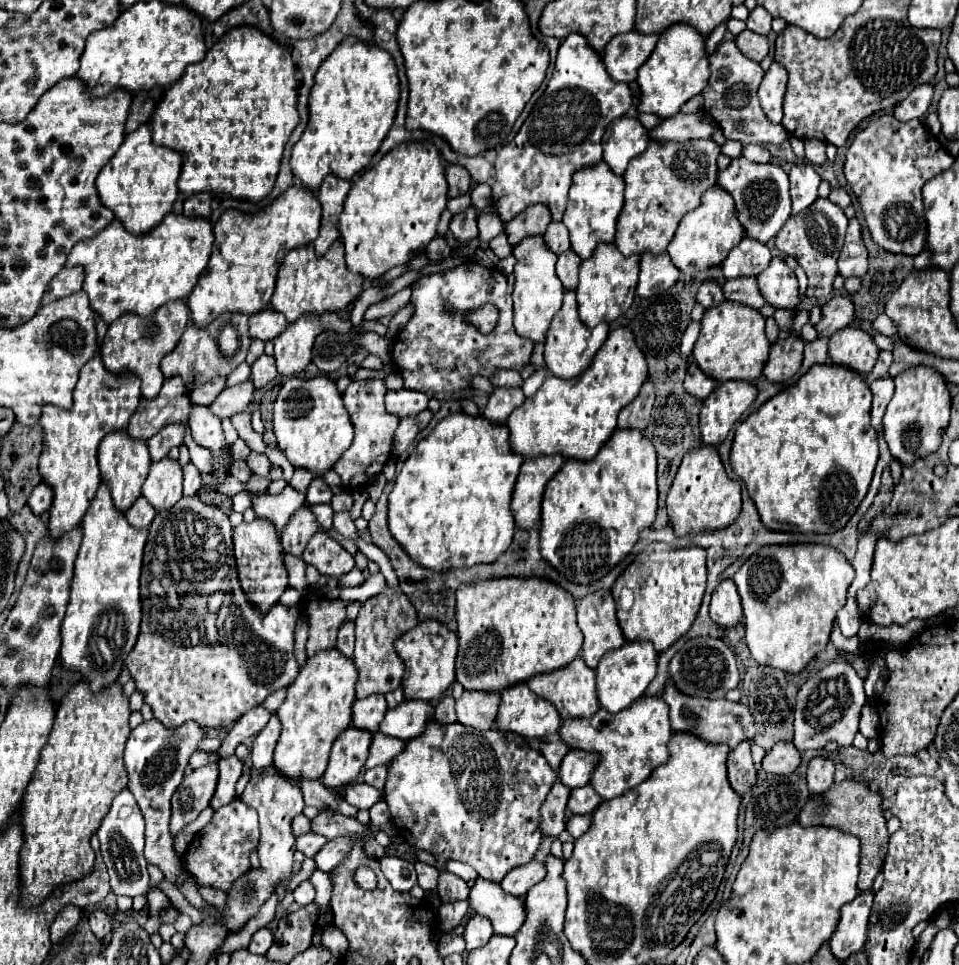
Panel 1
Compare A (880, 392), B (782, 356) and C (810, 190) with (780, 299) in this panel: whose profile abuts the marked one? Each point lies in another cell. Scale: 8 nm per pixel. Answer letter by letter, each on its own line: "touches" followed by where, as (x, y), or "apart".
A: apart
B: apart
C: apart

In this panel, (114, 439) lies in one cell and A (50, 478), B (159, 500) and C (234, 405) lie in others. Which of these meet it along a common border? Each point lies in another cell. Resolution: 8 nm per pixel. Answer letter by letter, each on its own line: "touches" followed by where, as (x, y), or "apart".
A: touches (98, 447)
B: touches (145, 478)
C: apart

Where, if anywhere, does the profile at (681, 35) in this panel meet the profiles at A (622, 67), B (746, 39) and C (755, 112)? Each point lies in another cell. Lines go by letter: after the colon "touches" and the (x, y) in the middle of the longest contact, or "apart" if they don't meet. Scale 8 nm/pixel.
A: touches (647, 58)
B: apart
C: touches (709, 76)

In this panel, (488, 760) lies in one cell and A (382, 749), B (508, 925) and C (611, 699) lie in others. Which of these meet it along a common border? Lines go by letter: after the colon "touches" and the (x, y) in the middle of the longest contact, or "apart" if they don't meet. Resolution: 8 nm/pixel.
A: touches (398, 753)
B: touches (488, 879)
C: apart

